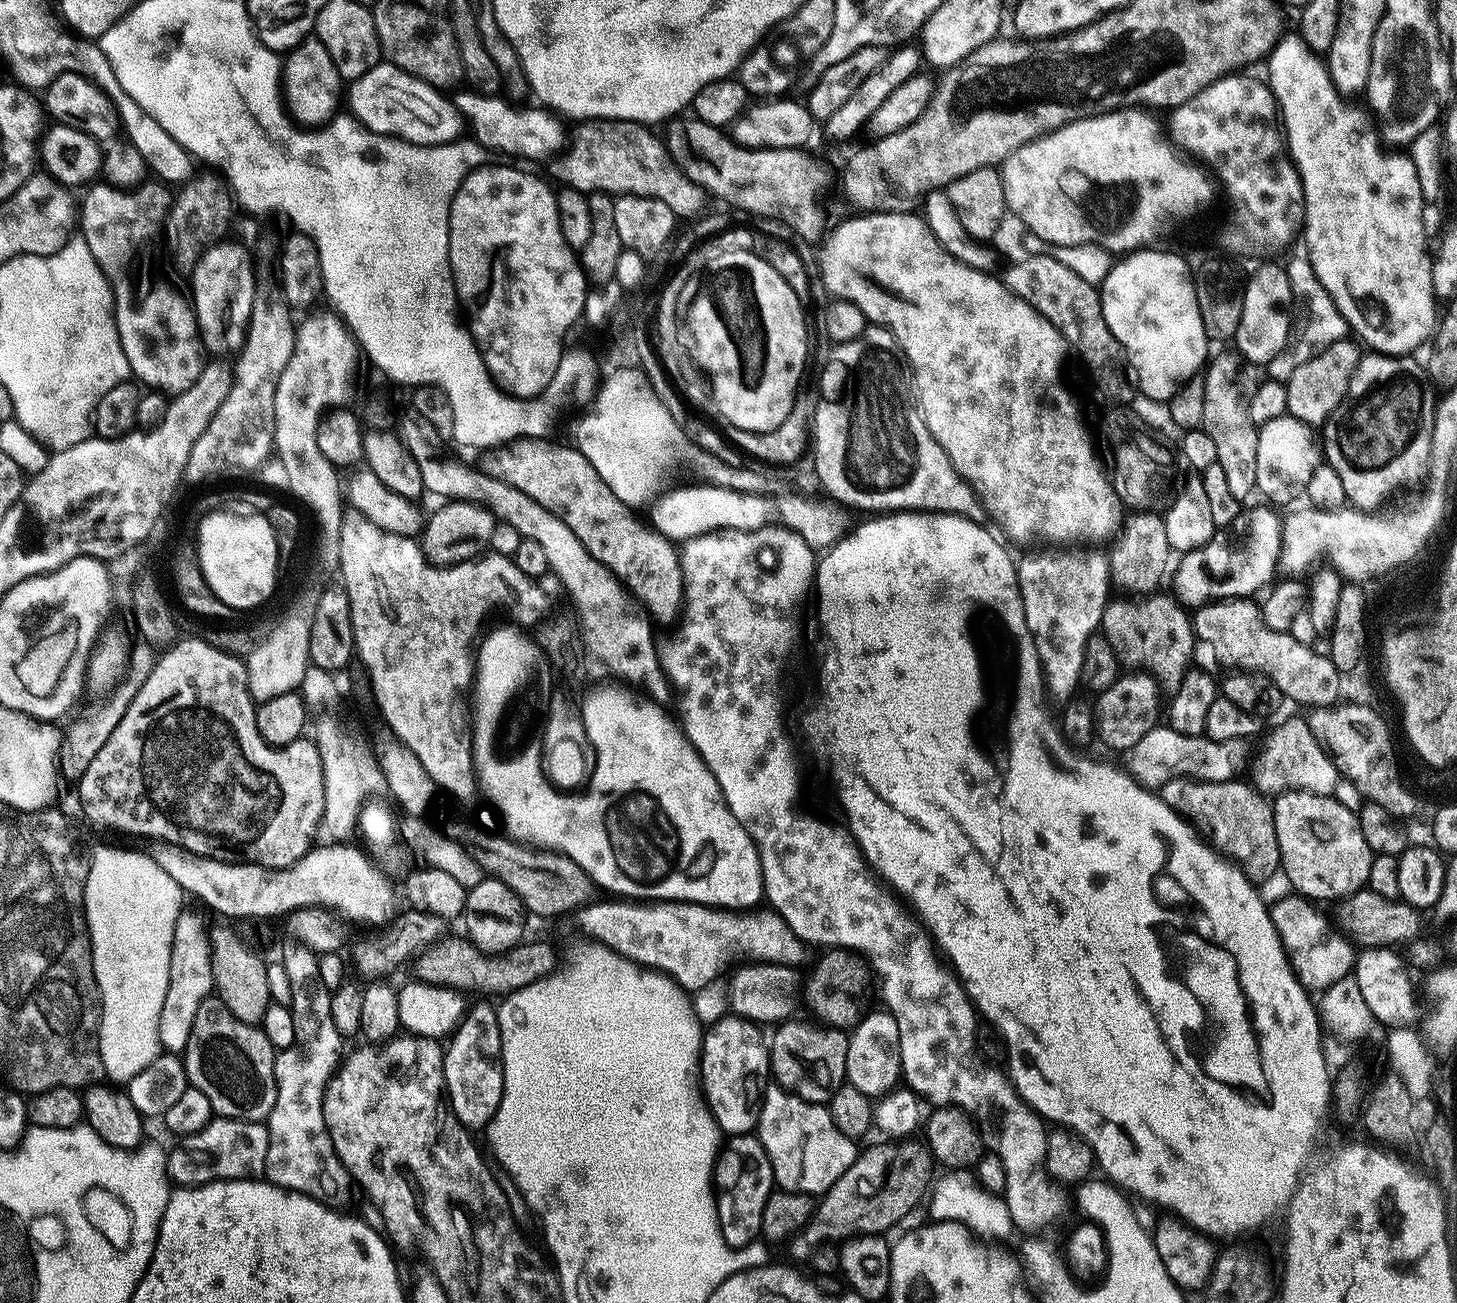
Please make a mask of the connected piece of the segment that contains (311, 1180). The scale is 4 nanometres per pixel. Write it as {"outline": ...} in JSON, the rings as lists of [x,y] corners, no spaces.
{"outline":[[[292,942],[292,945],[284,952],[282,963],[286,970],[286,978],[290,978],[293,1044],[285,1052],[281,1051],[276,1058],[276,1097],[274,1110],[270,1110],[266,1121],[268,1149],[263,1175],[267,1183],[277,1184],[279,1188],[286,1188],[289,1192],[301,1192],[307,1196],[313,1196],[321,1204],[342,1206],[340,1204],[347,1202],[352,1188],[354,1192],[354,1181],[338,1158],[328,1137],[324,1121],[324,1091],[328,1089],[328,1083],[336,1075],[338,1065],[341,1063],[342,1038],[334,1026],[332,1017],[333,993],[322,982],[320,956],[304,943]]]}

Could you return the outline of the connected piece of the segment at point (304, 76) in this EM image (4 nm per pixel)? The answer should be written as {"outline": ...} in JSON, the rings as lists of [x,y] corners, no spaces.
{"outline":[[[305,38],[300,45],[291,49],[282,60],[282,104],[287,115],[291,117],[297,125],[305,129],[312,130],[317,126],[323,126],[337,115],[336,95],[340,92],[342,81],[338,70],[334,70],[334,62],[330,62],[330,54],[326,54],[326,46],[315,38]]]}

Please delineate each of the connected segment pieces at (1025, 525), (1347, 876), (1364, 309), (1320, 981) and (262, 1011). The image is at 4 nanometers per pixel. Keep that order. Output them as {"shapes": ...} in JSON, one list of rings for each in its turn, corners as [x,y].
{"shapes":[[[[869,211],[856,214],[844,221],[827,235],[820,252],[820,276],[826,287],[837,297],[854,302],[862,310],[869,325],[888,329],[888,333],[898,342],[904,351],[910,380],[916,383],[916,396],[920,399],[918,411],[924,417],[930,434],[946,450],[954,470],[976,493],[983,506],[987,519],[993,520],[1016,544],[1032,544],[1041,540],[1044,544],[1100,544],[1121,531],[1126,520],[1126,509],[1120,503],[1114,490],[1106,464],[1096,457],[1096,448],[1092,445],[1092,436],[1088,433],[1088,424],[1076,405],[1070,389],[1064,385],[1064,359],[1070,356],[1070,345],[1064,335],[1043,316],[1034,306],[1015,296],[1004,284],[999,275],[979,272],[954,258],[934,238],[923,215],[912,212]]],[[[1284,792],[1272,804],[1282,876],[1312,902],[1356,896],[1368,883],[1374,853],[1362,838],[1359,815],[1336,799],[1313,792]]],[[[1291,34],[1281,38],[1272,49],[1272,55],[1267,57],[1268,64],[1267,81],[1272,85],[1273,92],[1277,96],[1277,103],[1282,107],[1282,114],[1286,116],[1284,128],[1288,141],[1290,154],[1297,162],[1300,171],[1300,180],[1304,186],[1304,223],[1302,225],[1302,240],[1308,247],[1308,264],[1312,267],[1312,272],[1316,275],[1316,280],[1321,284],[1323,295],[1327,296],[1332,307],[1337,308],[1340,317],[1347,322],[1349,329],[1365,345],[1369,344],[1371,351],[1385,356],[1406,356],[1415,353],[1415,348],[1420,343],[1427,341],[1433,335],[1438,323],[1438,308],[1436,312],[1436,302],[1438,295],[1432,286],[1432,264],[1433,257],[1428,254],[1428,236],[1424,233],[1424,207],[1426,201],[1419,186],[1418,174],[1415,172],[1415,164],[1408,154],[1402,156],[1386,156],[1379,148],[1376,140],[1377,135],[1368,126],[1370,116],[1367,111],[1359,112],[1356,108],[1351,108],[1351,103],[1345,102],[1340,93],[1332,84],[1332,79],[1328,73],[1325,61],[1320,59],[1315,53],[1305,47],[1299,35]]],[[[1291,895],[1284,896],[1276,905],[1271,905],[1272,928],[1296,982],[1309,993],[1320,994],[1353,971],[1354,948],[1341,935],[1332,936],[1327,926],[1316,917],[1316,912],[1312,909],[1315,907],[1311,903],[1305,902],[1299,895]]],[[[213,927],[210,932],[212,942],[212,983],[215,995],[238,1018],[247,1024],[259,1025],[272,1004],[268,964],[259,955],[241,951],[238,947],[240,936],[228,928]]]]}

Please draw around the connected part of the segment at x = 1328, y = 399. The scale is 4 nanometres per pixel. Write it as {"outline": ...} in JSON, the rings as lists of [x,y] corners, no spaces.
{"outline":[[[1352,338],[1331,341],[1327,346],[1321,348],[1315,356],[1302,362],[1302,366],[1298,366],[1292,371],[1292,376],[1286,382],[1288,385],[1286,390],[1287,415],[1298,418],[1304,424],[1323,425],[1324,421],[1332,415],[1332,411],[1348,395],[1350,378],[1362,355],[1362,348],[1359,347],[1361,348],[1361,345]]]}

